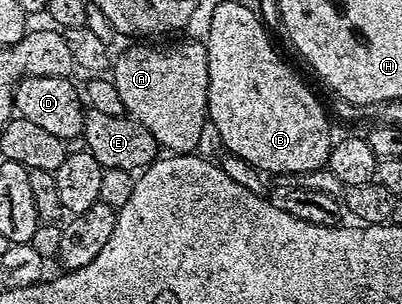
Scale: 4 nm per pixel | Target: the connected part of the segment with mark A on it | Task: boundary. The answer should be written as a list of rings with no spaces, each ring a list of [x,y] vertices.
[[[182,40],[164,46],[132,46],[113,61],[110,78],[126,112],[152,130],[159,147],[172,154],[193,153],[207,120],[208,56],[205,43]]]

